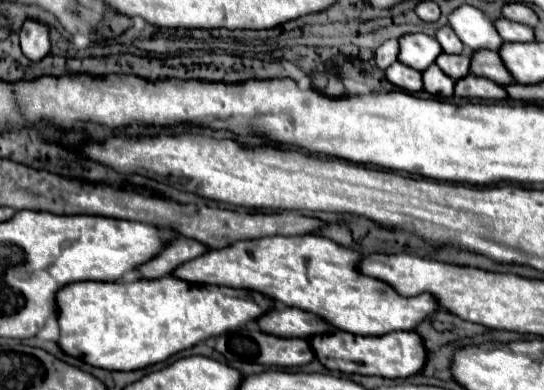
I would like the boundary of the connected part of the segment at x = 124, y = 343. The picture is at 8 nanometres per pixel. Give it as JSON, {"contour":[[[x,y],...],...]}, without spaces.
{"contour":[[[165,276],[161,280],[135,280],[135,282],[95,282],[84,281],[69,284],[61,288],[55,296],[57,304],[57,322],[59,322],[59,348],[91,364],[95,368],[105,370],[139,370],[149,364],[157,364],[167,360],[171,354],[187,350],[201,340],[219,336],[221,332],[229,332],[239,328],[241,324],[257,320],[263,312],[271,308],[269,298],[253,290],[237,290],[227,286],[207,286],[207,284],[189,284],[185,280],[175,280],[173,276]]]}

